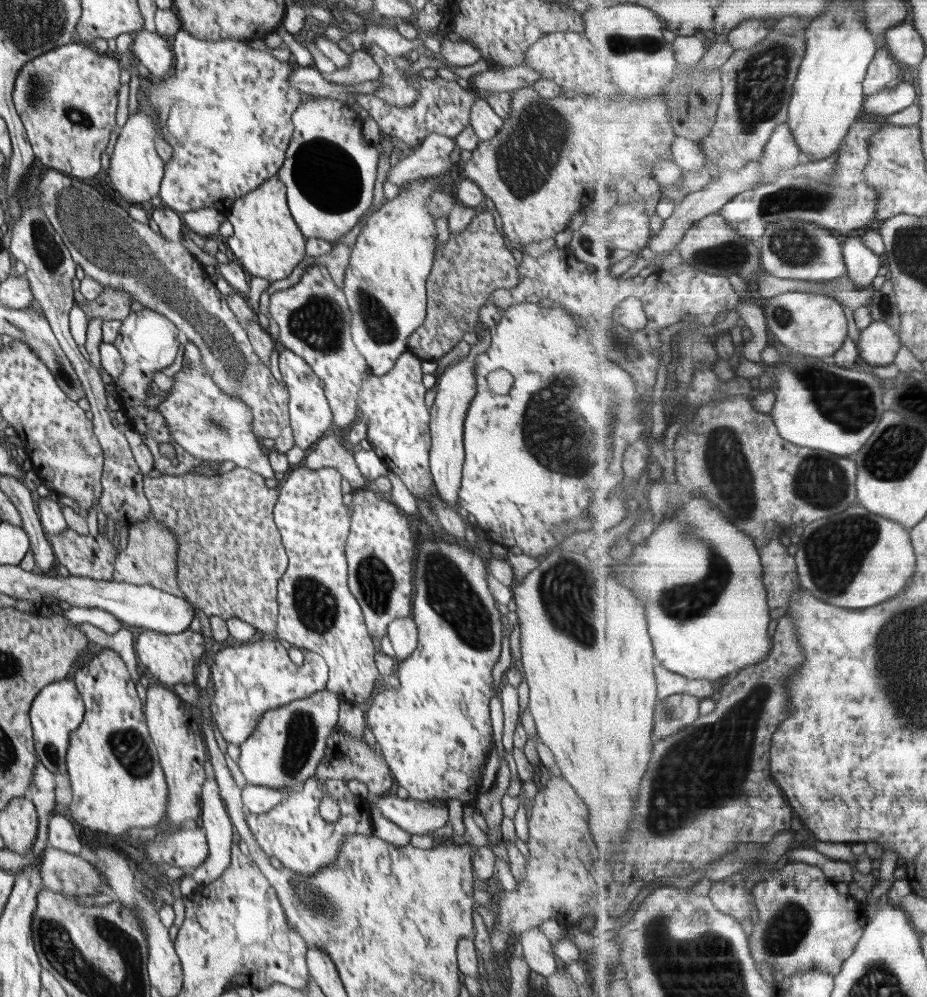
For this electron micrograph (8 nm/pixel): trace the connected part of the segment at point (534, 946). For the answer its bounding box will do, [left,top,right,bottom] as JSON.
[517,927,557,977]

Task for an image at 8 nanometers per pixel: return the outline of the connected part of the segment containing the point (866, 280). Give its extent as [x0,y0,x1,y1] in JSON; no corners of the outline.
[844,236,883,286]

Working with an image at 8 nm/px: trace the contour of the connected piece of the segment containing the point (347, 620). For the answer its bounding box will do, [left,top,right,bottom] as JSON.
[273,466,382,704]

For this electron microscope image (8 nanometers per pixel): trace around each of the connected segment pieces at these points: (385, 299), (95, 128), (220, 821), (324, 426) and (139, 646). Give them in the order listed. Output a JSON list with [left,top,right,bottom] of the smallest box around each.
[[342,177,440,376],[13,42,120,179],[187,778,232,884],[278,346,335,450],[135,629,206,686]]

